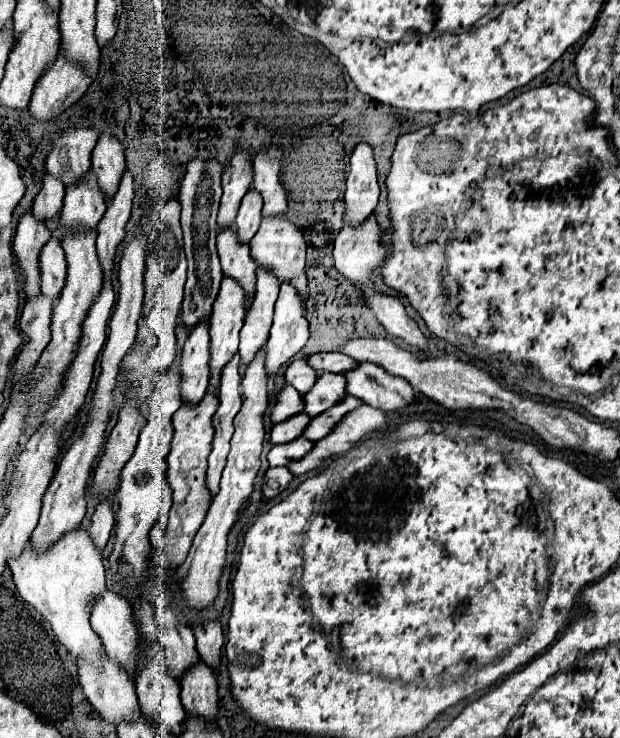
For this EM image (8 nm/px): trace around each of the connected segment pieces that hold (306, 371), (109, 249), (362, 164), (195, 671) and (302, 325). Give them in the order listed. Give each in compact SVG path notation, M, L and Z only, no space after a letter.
M295 358L285 370L285 382L295 386L295 390L299 390L301 394L305 394L315 384L315 380L317 380L317 372L311 370L305 358Z
M125 168L117 194L107 202L107 210L97 224L97 254L103 266L103 274L113 270L113 258L117 244L125 238L125 224L131 214L133 202L133 174Z
M359 142L353 148L349 176L347 176L347 192L345 192L345 220L351 224L361 224L377 206L379 184L377 184L377 162L373 156L373 148L365 142Z
M199 658L191 672L181 678L181 700L191 714L199 714L211 722L217 718L217 674Z
M289 282L281 284L275 304L273 326L267 342L267 374L275 376L283 364L297 354L309 338L309 322L305 318L305 300Z

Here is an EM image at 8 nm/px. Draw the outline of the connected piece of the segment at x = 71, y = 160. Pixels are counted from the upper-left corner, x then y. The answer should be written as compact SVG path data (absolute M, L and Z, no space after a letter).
M73 126L61 132L53 140L53 148L47 154L47 172L59 176L63 184L71 184L91 168L91 150L97 144L97 130L85 126Z

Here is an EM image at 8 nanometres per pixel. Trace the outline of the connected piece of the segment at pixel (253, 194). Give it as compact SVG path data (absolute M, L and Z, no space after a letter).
M251 188L243 196L239 214L237 214L237 222L235 222L241 242L249 242L255 236L259 222L261 222L261 210L263 210L261 204L263 204L263 198L259 198L259 190L255 190L255 188Z

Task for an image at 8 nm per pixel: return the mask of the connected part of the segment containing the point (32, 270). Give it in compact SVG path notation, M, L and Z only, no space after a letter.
M31 210L19 216L15 240L13 240L13 252L19 260L19 266L25 272L25 294L35 296L39 294L39 250L43 244L51 238L51 232L47 226L35 218Z

